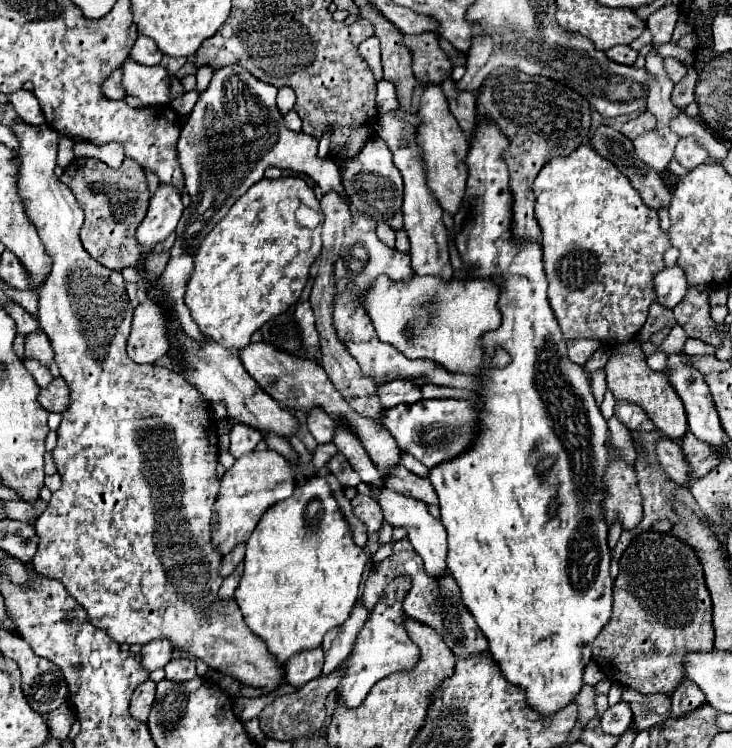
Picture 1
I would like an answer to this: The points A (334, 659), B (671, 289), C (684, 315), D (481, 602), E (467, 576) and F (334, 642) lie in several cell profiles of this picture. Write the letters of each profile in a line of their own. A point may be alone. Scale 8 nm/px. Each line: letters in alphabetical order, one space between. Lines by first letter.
A F
B
C
D E

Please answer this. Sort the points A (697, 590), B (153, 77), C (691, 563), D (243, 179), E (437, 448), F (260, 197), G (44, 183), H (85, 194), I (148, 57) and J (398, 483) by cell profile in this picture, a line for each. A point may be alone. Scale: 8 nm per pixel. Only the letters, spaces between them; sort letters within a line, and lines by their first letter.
A C
B
D
E
F
G
H
I
J

